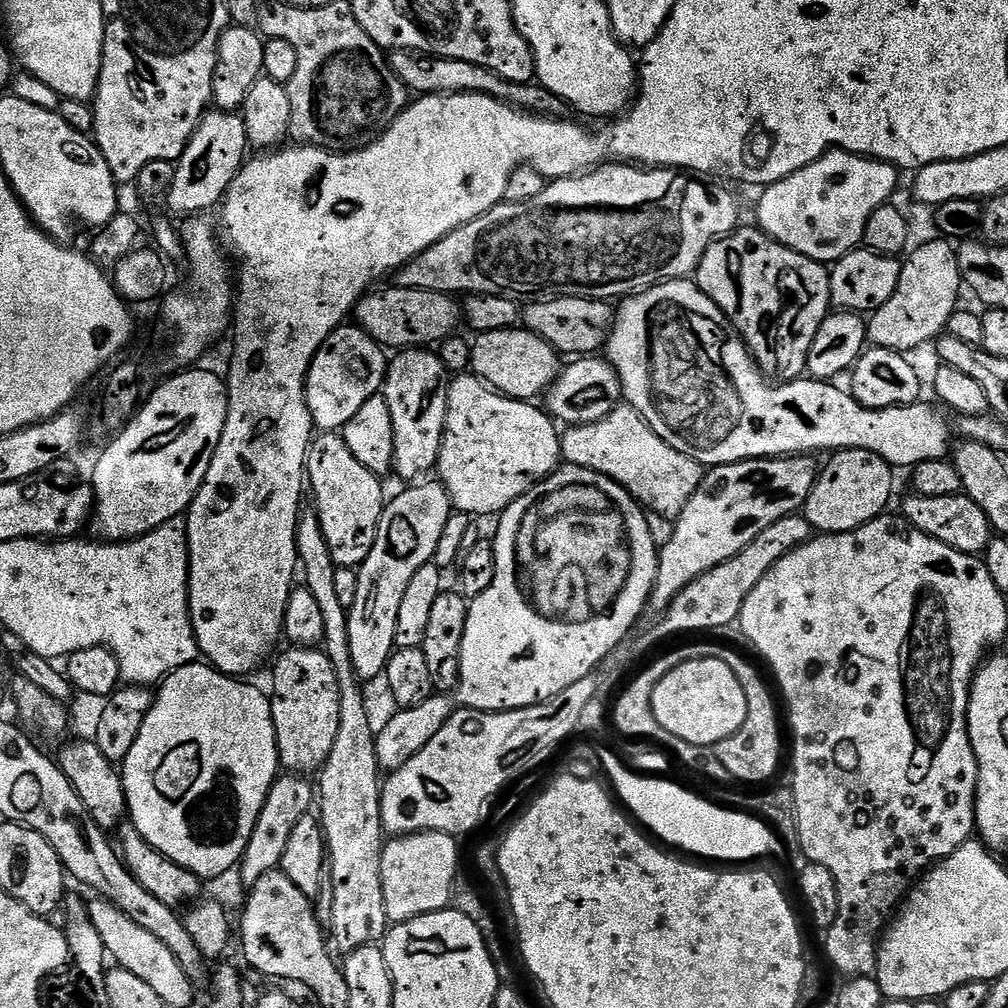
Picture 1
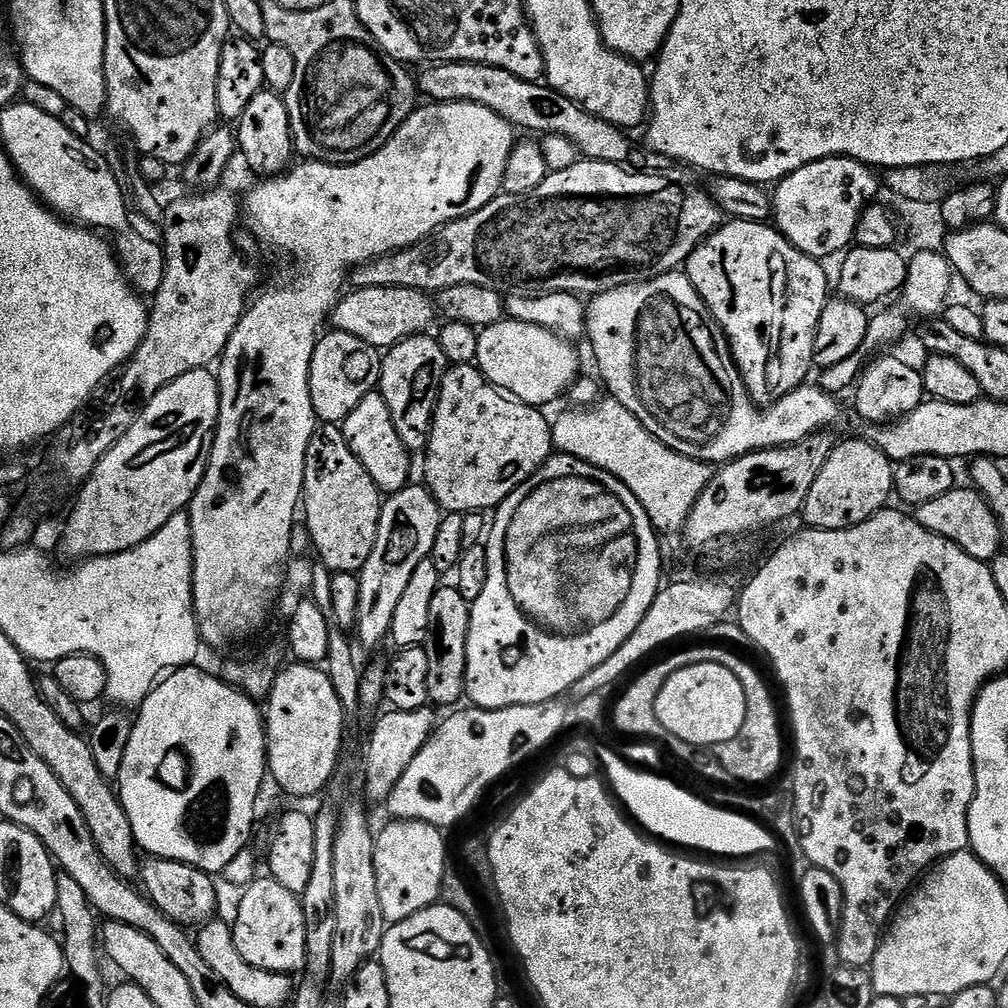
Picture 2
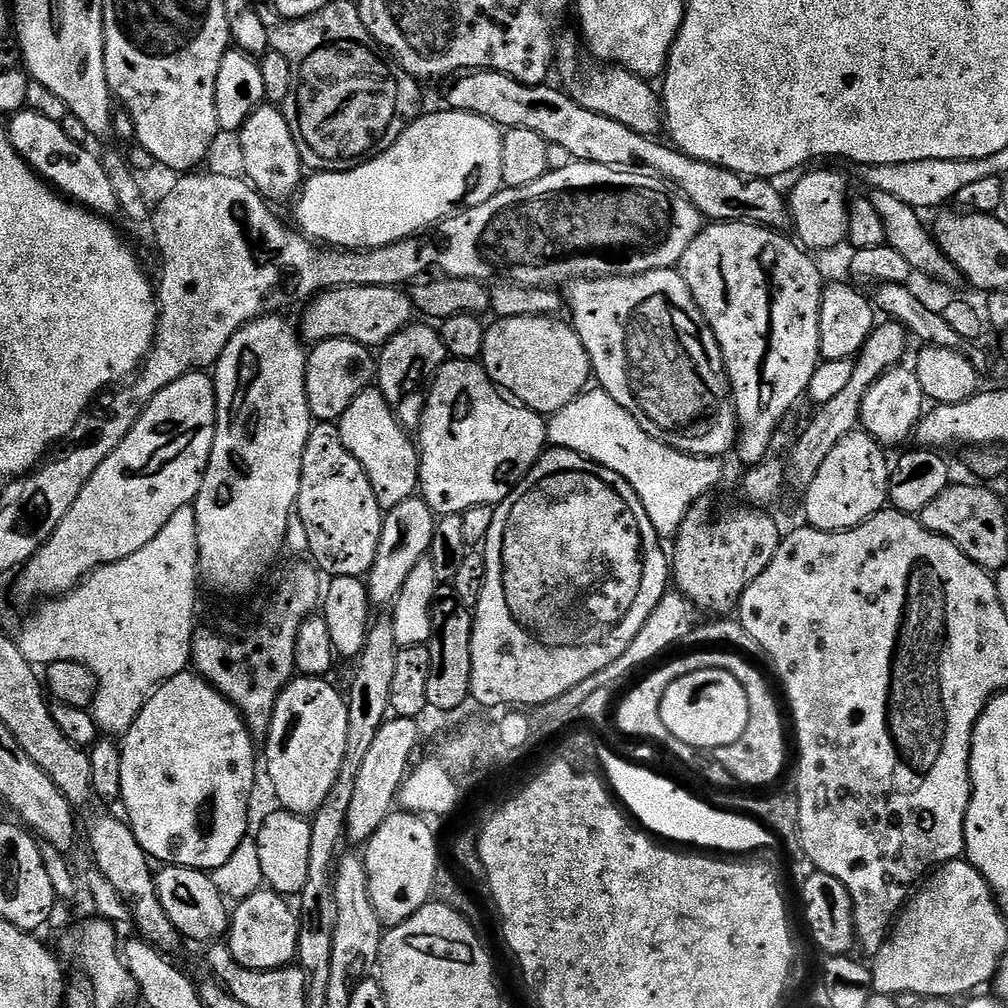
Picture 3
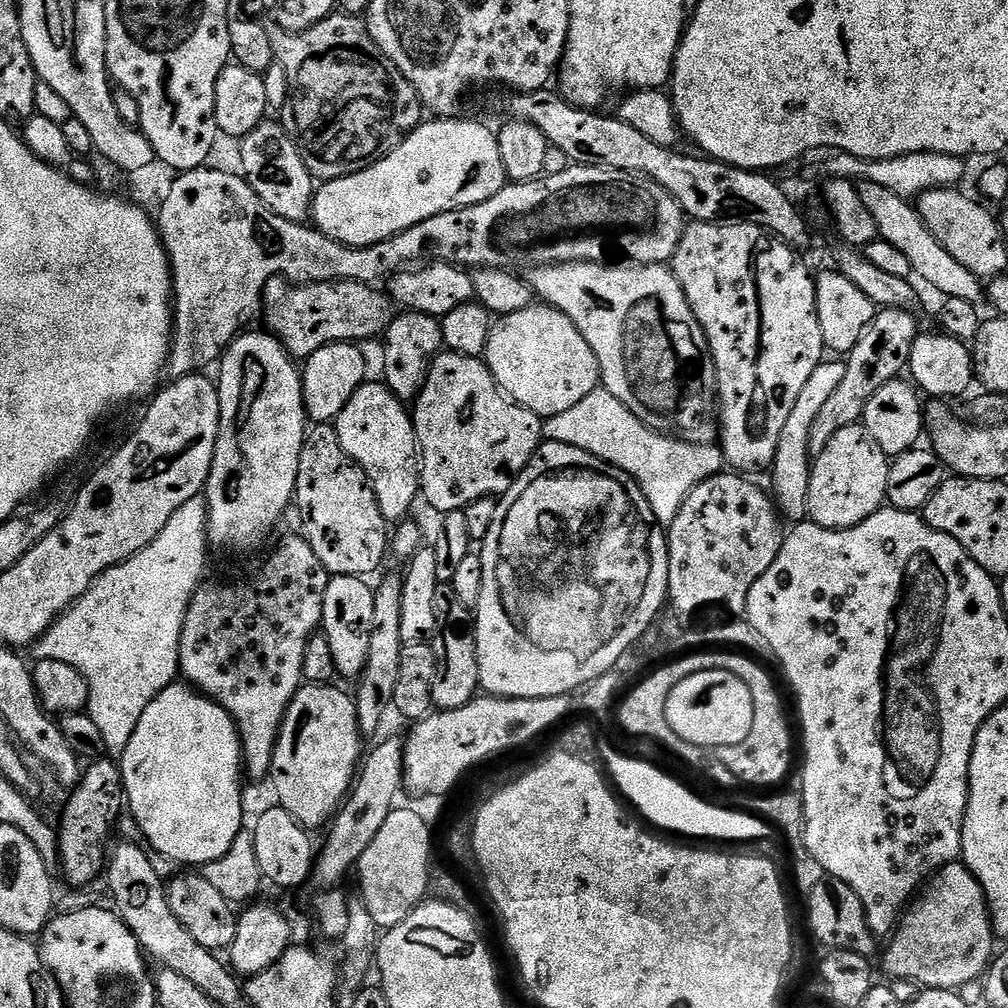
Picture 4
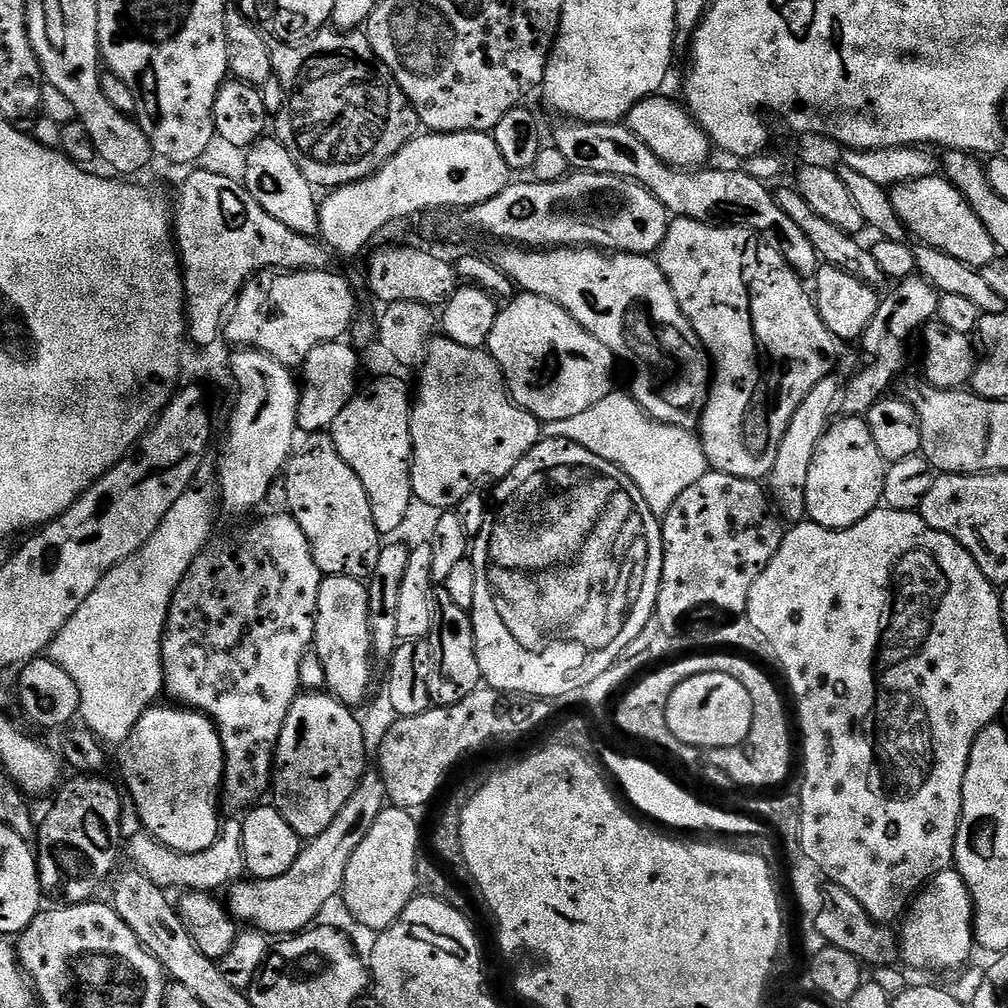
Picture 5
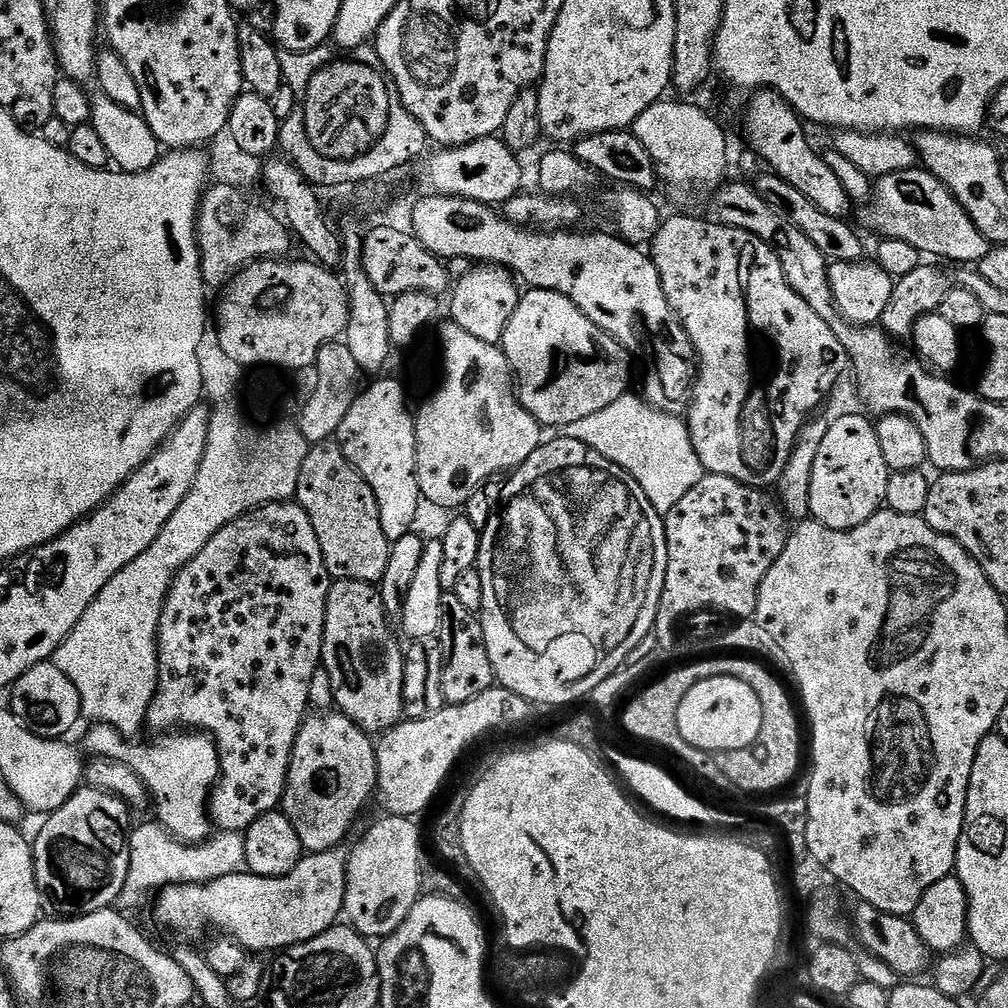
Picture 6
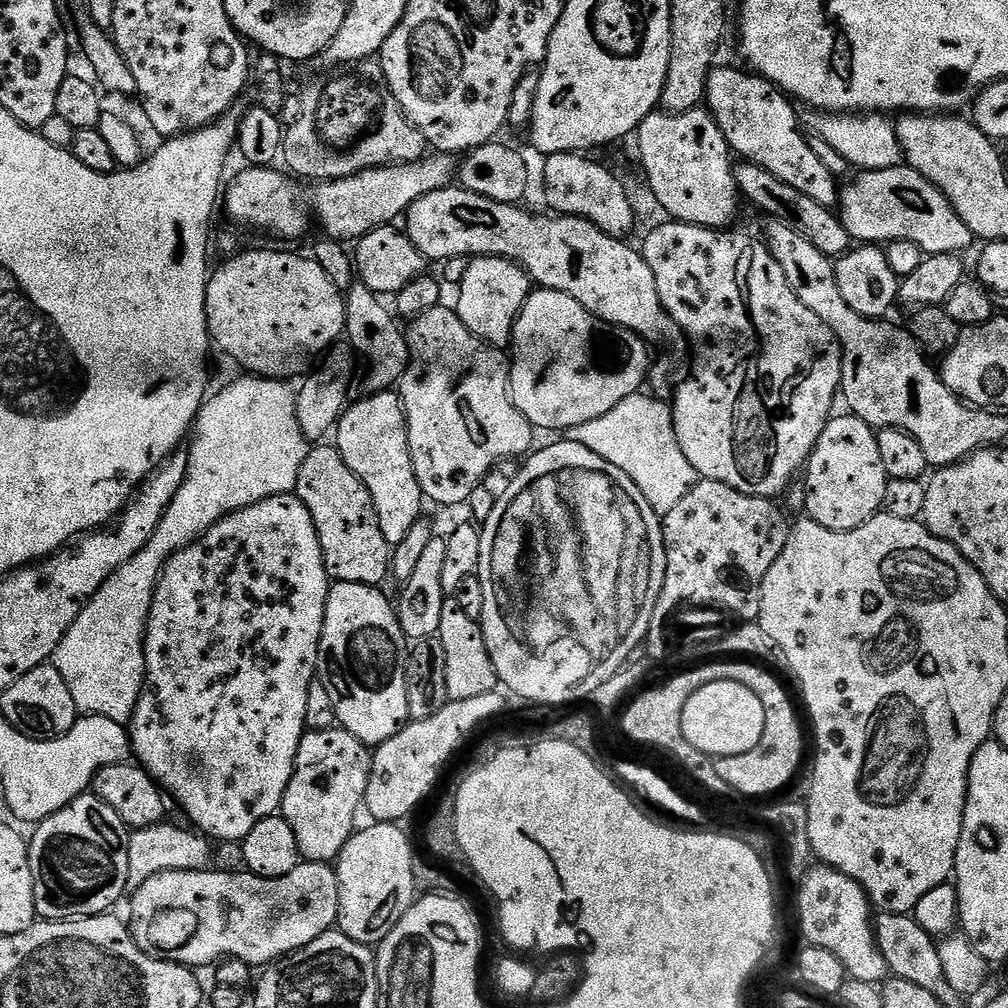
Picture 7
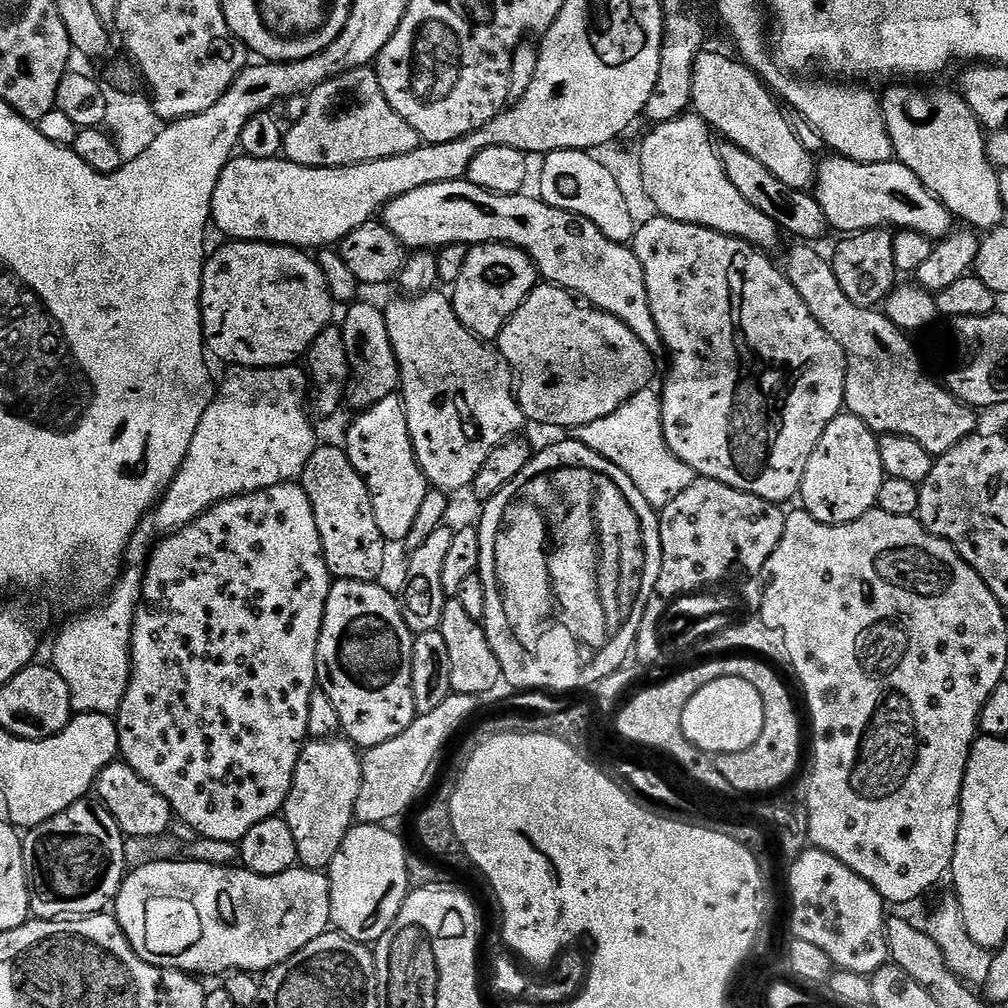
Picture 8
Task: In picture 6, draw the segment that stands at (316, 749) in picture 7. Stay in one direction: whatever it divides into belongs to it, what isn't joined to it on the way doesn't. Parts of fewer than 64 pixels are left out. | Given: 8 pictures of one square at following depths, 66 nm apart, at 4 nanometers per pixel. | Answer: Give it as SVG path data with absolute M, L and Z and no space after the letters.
M339 711L312 715L297 728L292 741L282 801L284 817L294 826L305 853L328 852L337 847L351 830L360 807L376 791L373 737Z

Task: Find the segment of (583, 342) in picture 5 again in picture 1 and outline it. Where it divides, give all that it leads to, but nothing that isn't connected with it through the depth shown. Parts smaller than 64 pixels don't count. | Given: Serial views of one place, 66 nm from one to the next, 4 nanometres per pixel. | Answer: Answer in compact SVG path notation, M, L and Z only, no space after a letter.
M523 327L482 332L472 344L471 371L485 384L513 400L535 401L536 395L547 393L562 367L561 357L543 338Z

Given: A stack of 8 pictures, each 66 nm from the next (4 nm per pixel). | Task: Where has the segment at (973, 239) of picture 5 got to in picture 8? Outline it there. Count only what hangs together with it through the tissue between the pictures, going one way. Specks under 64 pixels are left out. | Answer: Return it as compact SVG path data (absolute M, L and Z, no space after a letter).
M835 154L825 155L817 163L814 195L818 206L822 206L822 214L828 220L829 229L837 228L840 234L864 232L867 228L889 228L892 230L907 230L927 236L935 242L948 235L954 228L954 217L946 210L946 206L922 182L918 182L918 174L910 170L899 160L893 158L881 164L863 164L854 162L845 156Z

